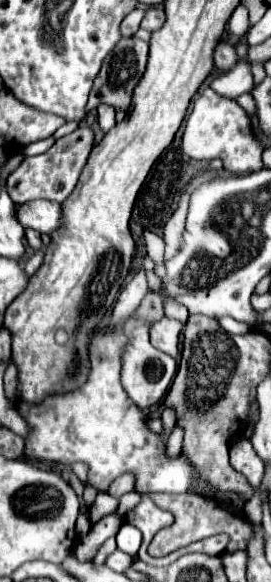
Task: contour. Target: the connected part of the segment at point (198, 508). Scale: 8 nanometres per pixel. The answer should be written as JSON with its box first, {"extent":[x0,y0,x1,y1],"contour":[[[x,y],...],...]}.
{"extent":[149,495,251,557],"contour":[[[149,495],[159,507],[165,507],[167,511],[171,511],[175,515],[175,523],[171,527],[165,527],[161,529],[151,545],[149,545],[149,555],[153,557],[163,557],[163,555],[169,555],[171,551],[175,549],[181,549],[193,541],[201,541],[205,537],[211,537],[219,531],[227,533],[231,537],[229,545],[227,545],[227,553],[235,553],[235,551],[247,551],[249,547],[249,541],[251,541],[251,523],[249,519],[243,515],[243,513],[235,513],[235,511],[229,511],[227,507],[223,507],[219,501],[215,499],[207,499],[207,497],[201,497],[201,495]]]}

